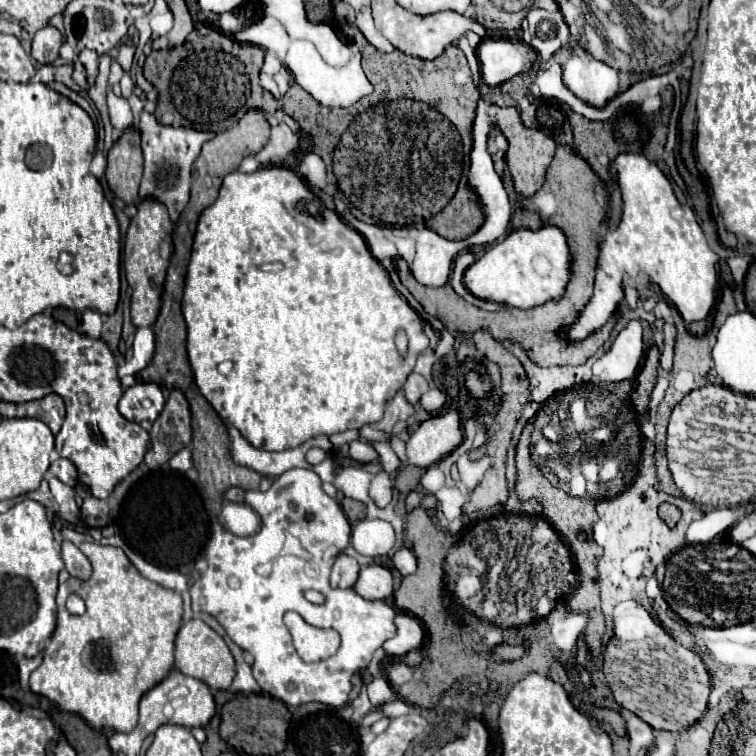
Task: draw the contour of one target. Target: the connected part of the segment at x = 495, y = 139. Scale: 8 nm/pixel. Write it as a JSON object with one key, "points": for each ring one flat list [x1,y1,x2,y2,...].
{"points":[[493,129,491,135,489,135,489,153,491,153,495,159,503,159,503,153,505,153,505,151,499,151,499,145,505,145,505,137,499,135,497,129]]}

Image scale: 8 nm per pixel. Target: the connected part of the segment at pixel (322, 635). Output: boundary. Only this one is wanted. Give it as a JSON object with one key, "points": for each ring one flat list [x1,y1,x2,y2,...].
{"points":[[289,611,285,615,285,625,293,635,295,651,305,663,315,663,323,661,339,649,339,633,331,629,319,629,313,625,307,625,305,619,301,619,299,613]]}

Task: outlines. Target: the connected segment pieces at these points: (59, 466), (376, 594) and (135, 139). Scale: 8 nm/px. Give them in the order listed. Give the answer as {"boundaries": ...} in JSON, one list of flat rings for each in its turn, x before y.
{"boundaries":[[[57,459,57,461,53,461,51,463,51,473,57,479,61,479,63,483,71,485,71,487,75,487,75,483,77,483,77,469,75,469,75,465,69,459]],[[367,565,361,569,361,575,355,583,355,591,367,601,389,599,393,595,393,577,391,571,381,565]],[[127,129,125,135,107,155,107,183,117,199,125,205,135,205,139,199,139,181,143,169,143,155,139,147,139,133]]]}

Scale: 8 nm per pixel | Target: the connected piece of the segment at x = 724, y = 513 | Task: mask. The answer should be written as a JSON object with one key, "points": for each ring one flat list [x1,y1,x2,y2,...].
{"points":[[725,507,725,509,713,509,703,519,693,521,687,531,689,543,709,543,717,535,729,531,741,517,745,515,745,507]]}

